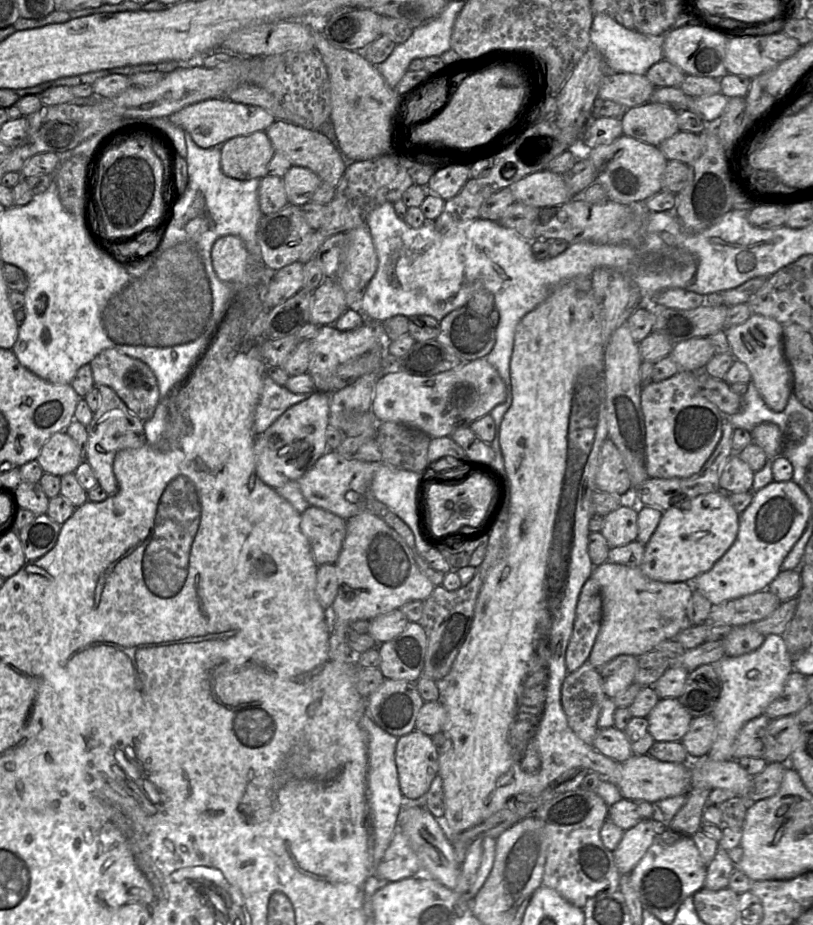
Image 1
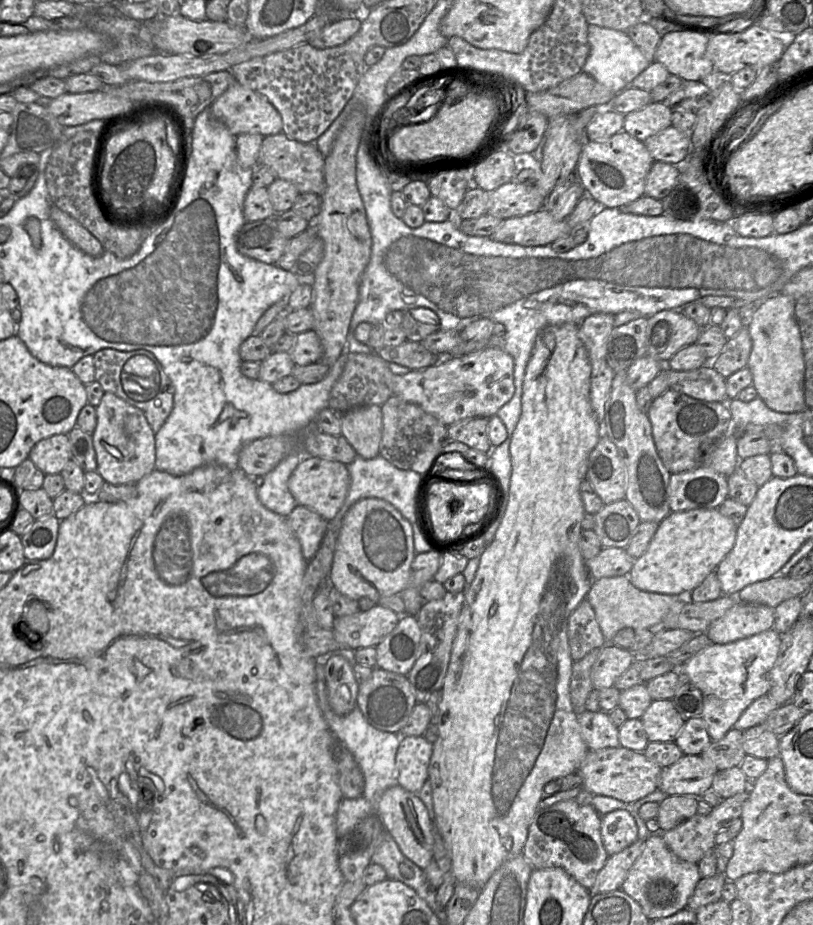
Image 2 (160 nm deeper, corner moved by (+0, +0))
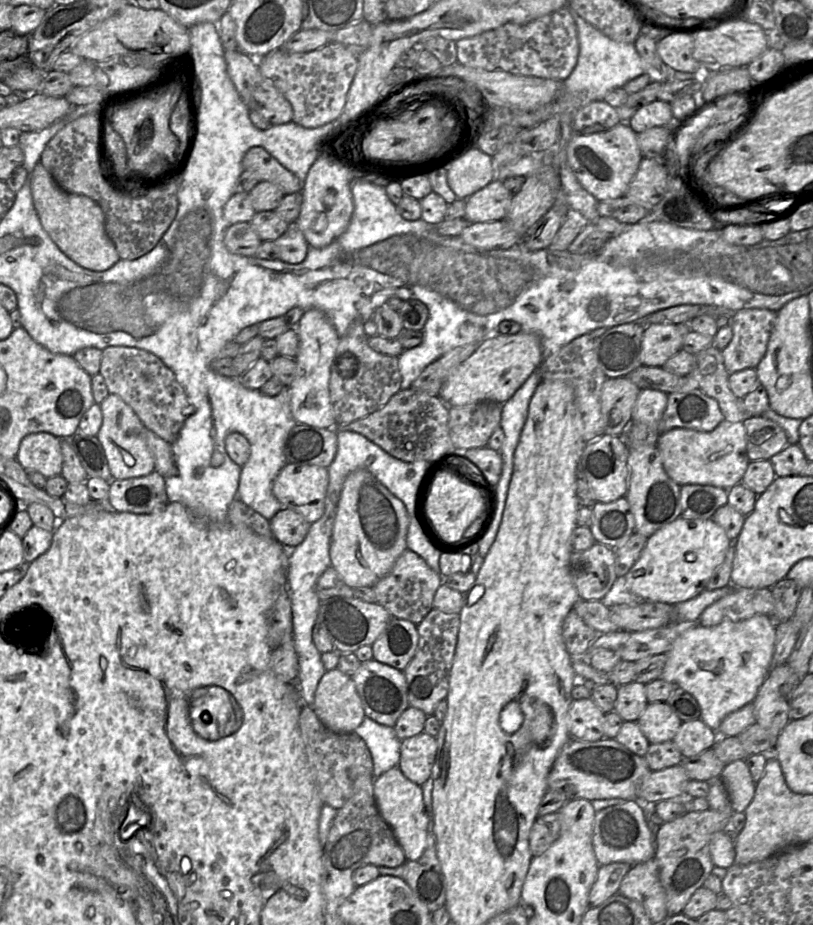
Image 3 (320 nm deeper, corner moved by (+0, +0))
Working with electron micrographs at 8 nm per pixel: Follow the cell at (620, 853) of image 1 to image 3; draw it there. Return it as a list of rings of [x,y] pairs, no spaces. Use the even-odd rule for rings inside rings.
[[[625,862],[599,865],[597,878],[589,893],[589,907],[596,907],[617,894],[624,876],[631,867],[632,865]]]

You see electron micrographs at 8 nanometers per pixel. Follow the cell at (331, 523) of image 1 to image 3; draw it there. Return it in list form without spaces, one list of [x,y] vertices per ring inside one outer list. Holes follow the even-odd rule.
[[[283,508],[269,521],[274,538],[287,549],[294,549],[305,539],[310,523],[296,511]]]

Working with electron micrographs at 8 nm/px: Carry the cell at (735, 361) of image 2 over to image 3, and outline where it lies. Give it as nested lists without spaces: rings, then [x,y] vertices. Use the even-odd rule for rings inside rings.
[[[742,309],[733,312],[732,339],[721,350],[729,374],[747,368],[756,369],[764,357],[776,312],[767,309]]]

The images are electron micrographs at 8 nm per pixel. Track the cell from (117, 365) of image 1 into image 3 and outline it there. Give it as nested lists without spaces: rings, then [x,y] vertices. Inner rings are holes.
[[[109,346],[102,350],[99,373],[109,394],[120,397],[139,417],[144,426],[172,444],[190,415],[186,393],[174,373],[151,352],[135,347]]]

